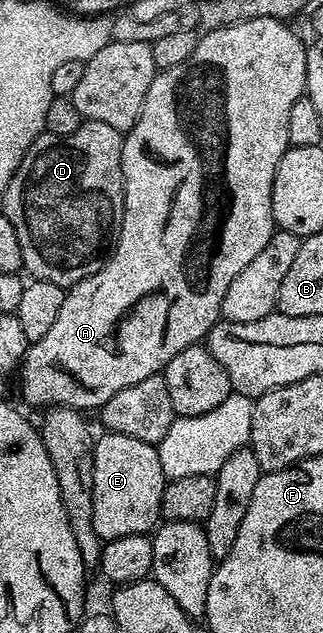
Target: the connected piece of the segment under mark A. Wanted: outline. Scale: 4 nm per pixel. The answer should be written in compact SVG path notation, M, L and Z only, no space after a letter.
M270 17L251 19L247 23L239 23L231 27L208 30L198 40L195 51L191 51L191 59L187 63L179 63L179 67L162 69L147 91L147 99L143 99L143 111L135 123L124 134L121 142L121 166L125 180L125 210L121 234L117 236L117 244L105 266L95 275L83 279L79 283L68 286L63 307L59 307L59 315L47 335L32 342L26 348L25 358L19 366L21 377L21 393L29 405L45 405L56 407L66 405L68 409L78 411L100 410L101 406L111 399L111 395L119 395L123 387L131 387L131 383L139 383L148 377L156 377L179 355L179 351L187 351L187 347L201 345L208 338L210 331L218 321L222 320L221 304L223 295L227 295L227 287L231 287L235 275L267 247L271 235L275 232L273 212L271 211L271 187L275 183L275 171L279 171L279 159L291 147L287 139L287 119L291 115L291 107L305 93L307 79L307 45L301 42L289 30L284 21L276 21Z

